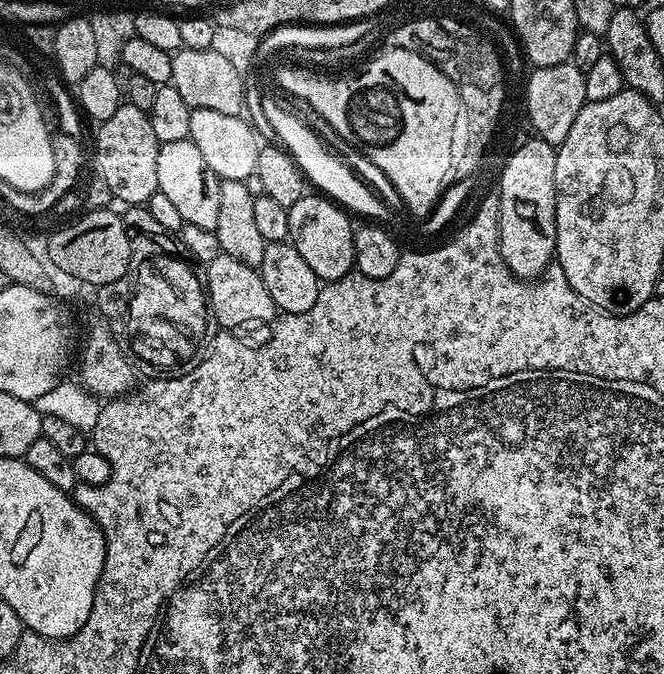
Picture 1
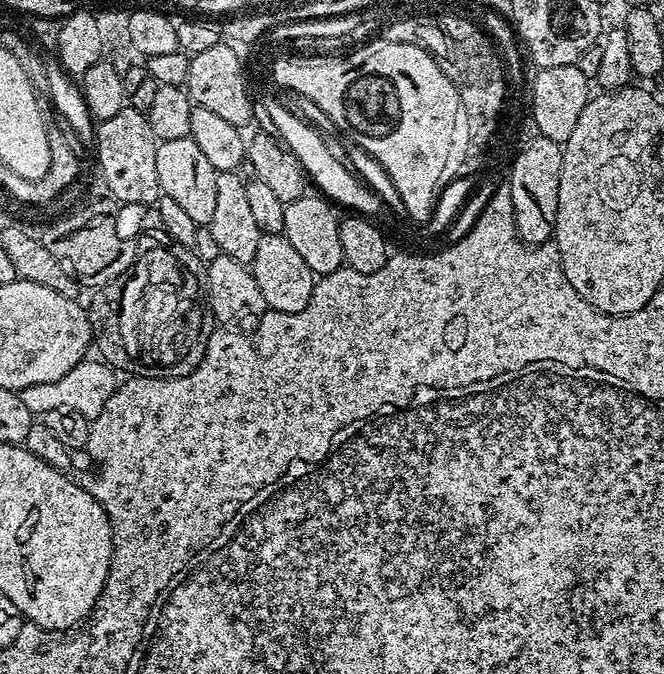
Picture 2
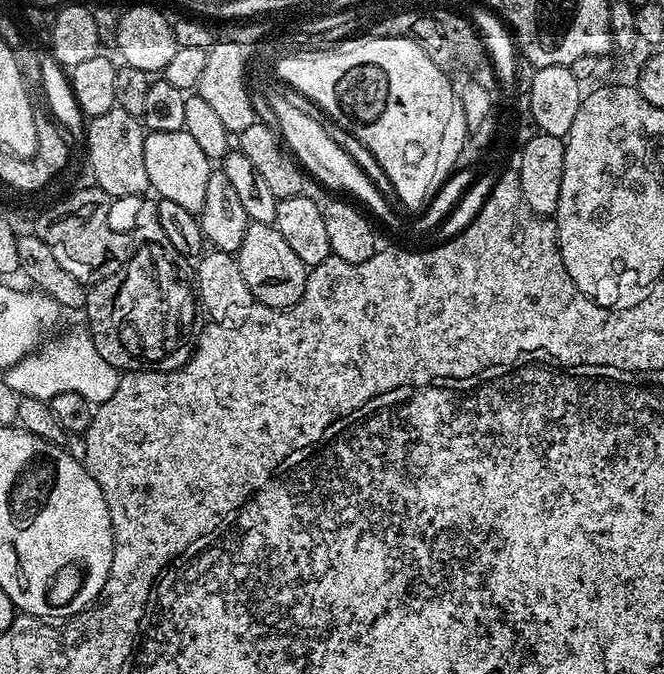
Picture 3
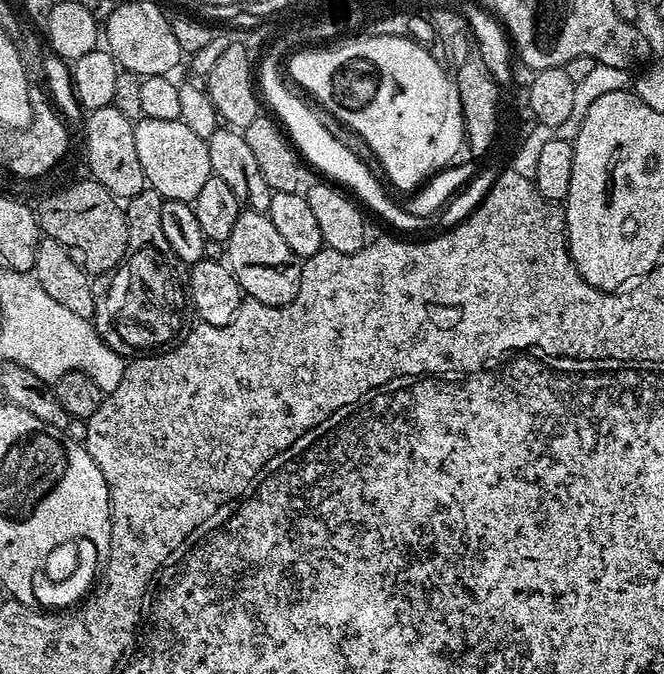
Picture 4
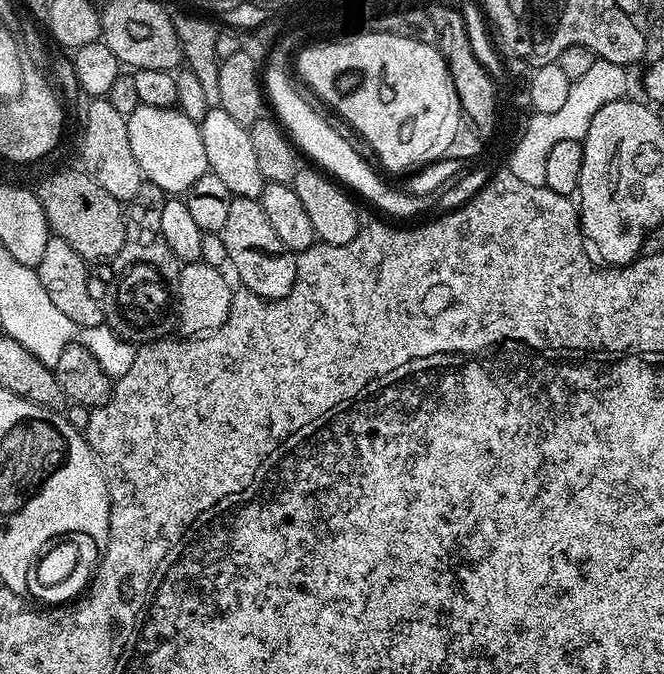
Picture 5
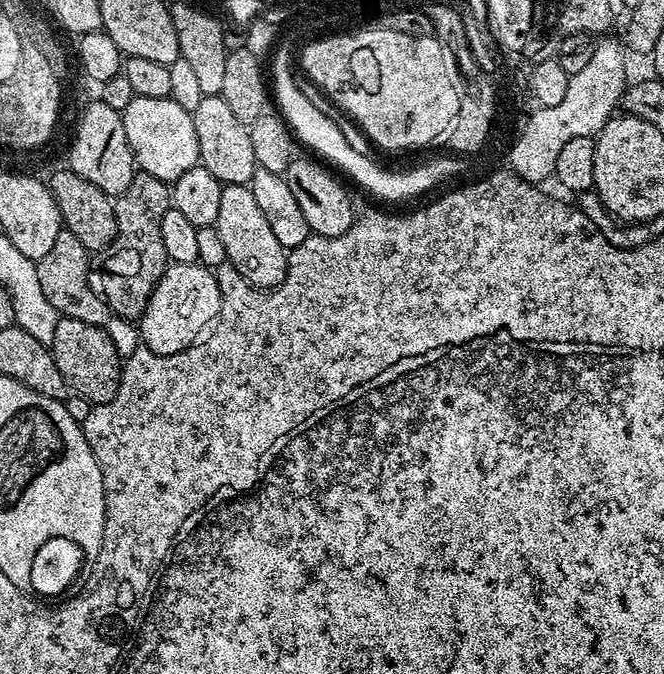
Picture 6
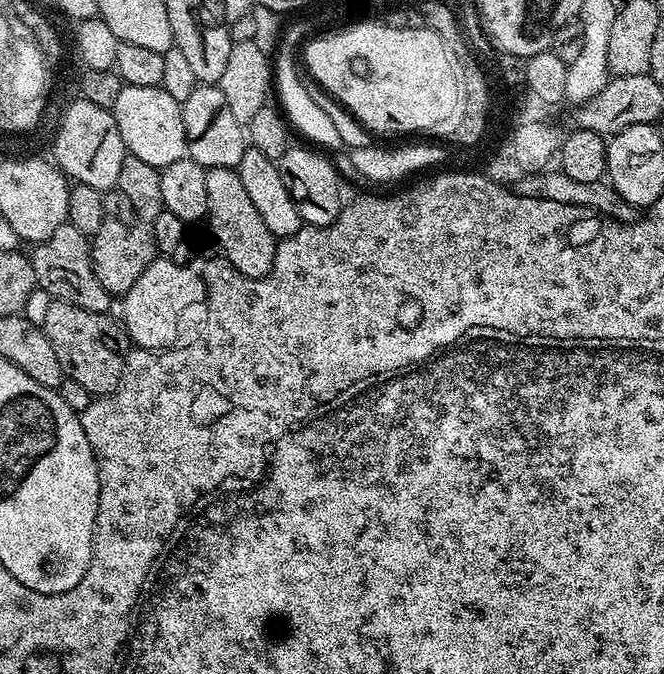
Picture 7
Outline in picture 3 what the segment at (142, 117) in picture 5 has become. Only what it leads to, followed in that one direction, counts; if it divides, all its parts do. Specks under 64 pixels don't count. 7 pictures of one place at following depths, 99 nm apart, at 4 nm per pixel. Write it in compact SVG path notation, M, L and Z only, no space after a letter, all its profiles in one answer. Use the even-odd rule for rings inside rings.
M148 132L144 138L144 149L146 150L146 174L151 191L160 200L178 202L185 210L200 213L202 202L206 202L206 182L210 182L210 174L214 170L213 161L206 154L202 154L202 146L190 138L188 132Z

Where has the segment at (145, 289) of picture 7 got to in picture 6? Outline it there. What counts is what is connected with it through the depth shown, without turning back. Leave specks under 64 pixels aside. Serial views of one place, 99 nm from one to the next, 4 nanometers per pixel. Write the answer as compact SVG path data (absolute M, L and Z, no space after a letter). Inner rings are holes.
M169 263L160 275L144 307L144 313L138 318L140 338L143 347L159 356L178 354L190 345L197 343L199 332L220 315L220 291L216 273L211 267L203 268L203 263Z

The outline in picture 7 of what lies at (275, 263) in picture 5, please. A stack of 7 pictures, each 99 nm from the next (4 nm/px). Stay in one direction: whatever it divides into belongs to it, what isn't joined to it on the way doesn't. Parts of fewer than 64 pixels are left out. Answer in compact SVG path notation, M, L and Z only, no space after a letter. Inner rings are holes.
M210 168L206 171L206 200L208 214L206 224L212 227L212 236L220 243L223 259L246 278L261 280L274 266L277 237L266 230L254 202L246 195L239 171L234 168Z

